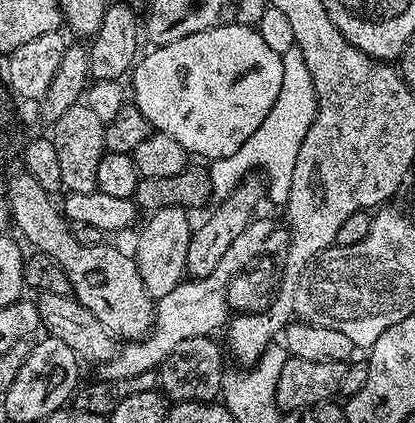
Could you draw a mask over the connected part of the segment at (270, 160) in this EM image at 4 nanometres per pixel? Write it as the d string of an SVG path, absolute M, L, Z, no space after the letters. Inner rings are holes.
M292 49L282 57L282 88L278 92L278 100L274 100L274 108L270 108L270 116L262 120L258 132L254 132L254 136L250 136L250 140L234 152L234 156L217 158L211 163L208 175L212 181L213 199L228 198L246 176L260 172L256 170L264 170L267 201L280 204L288 201L290 180L294 177L294 160L298 160L298 148L302 148L302 140L306 140L306 132L310 132L310 124L316 115L316 93L302 52Z

